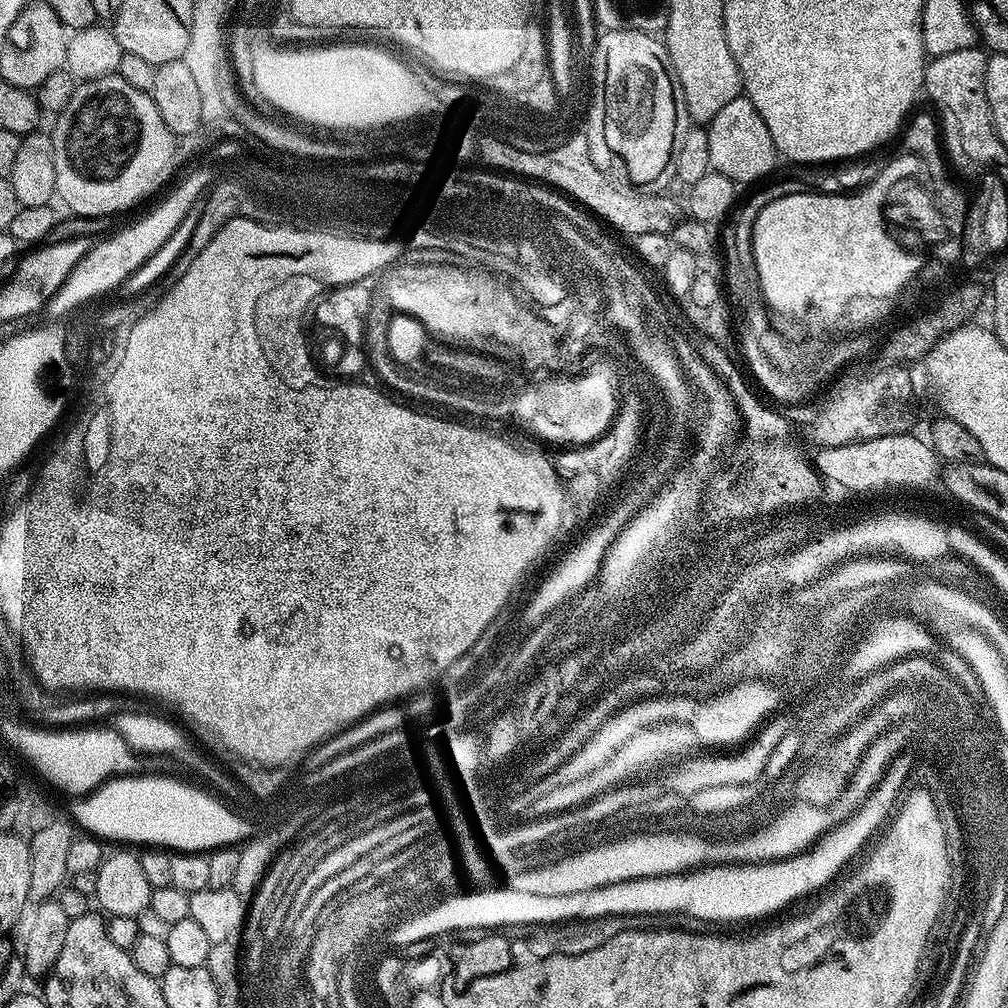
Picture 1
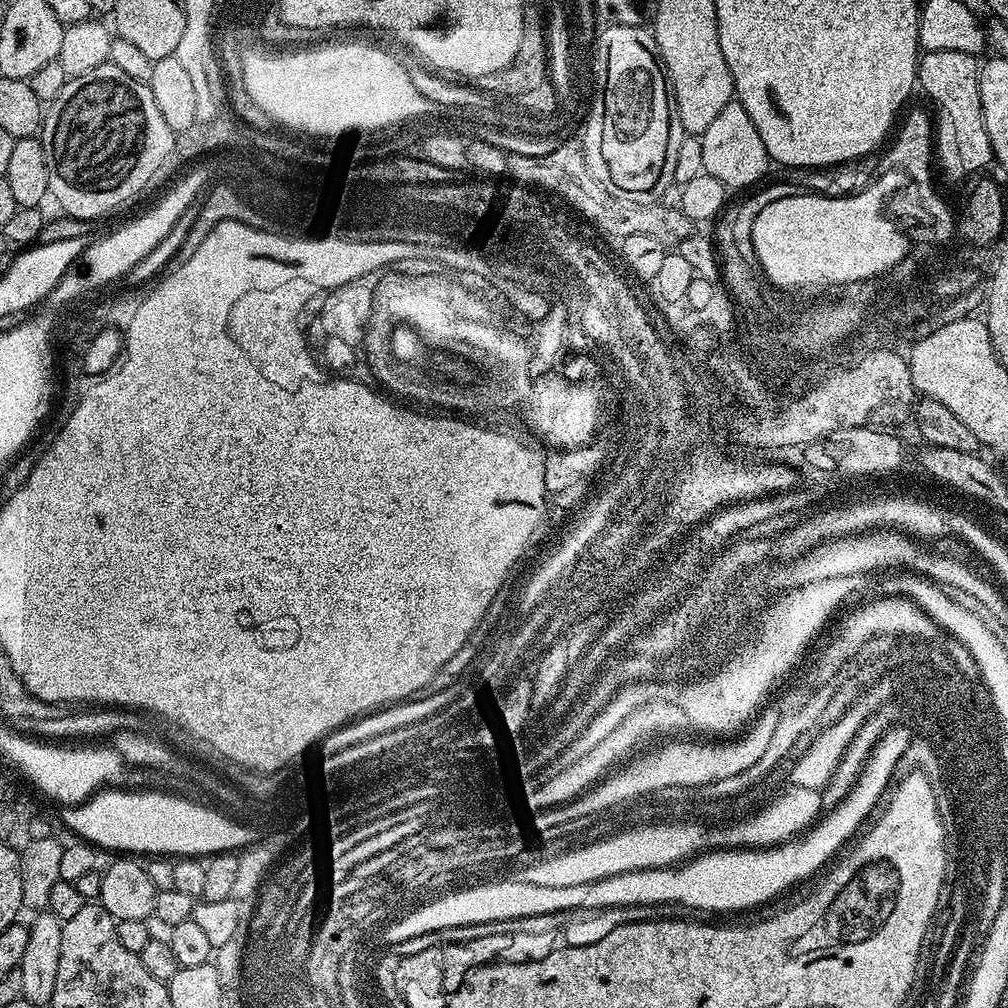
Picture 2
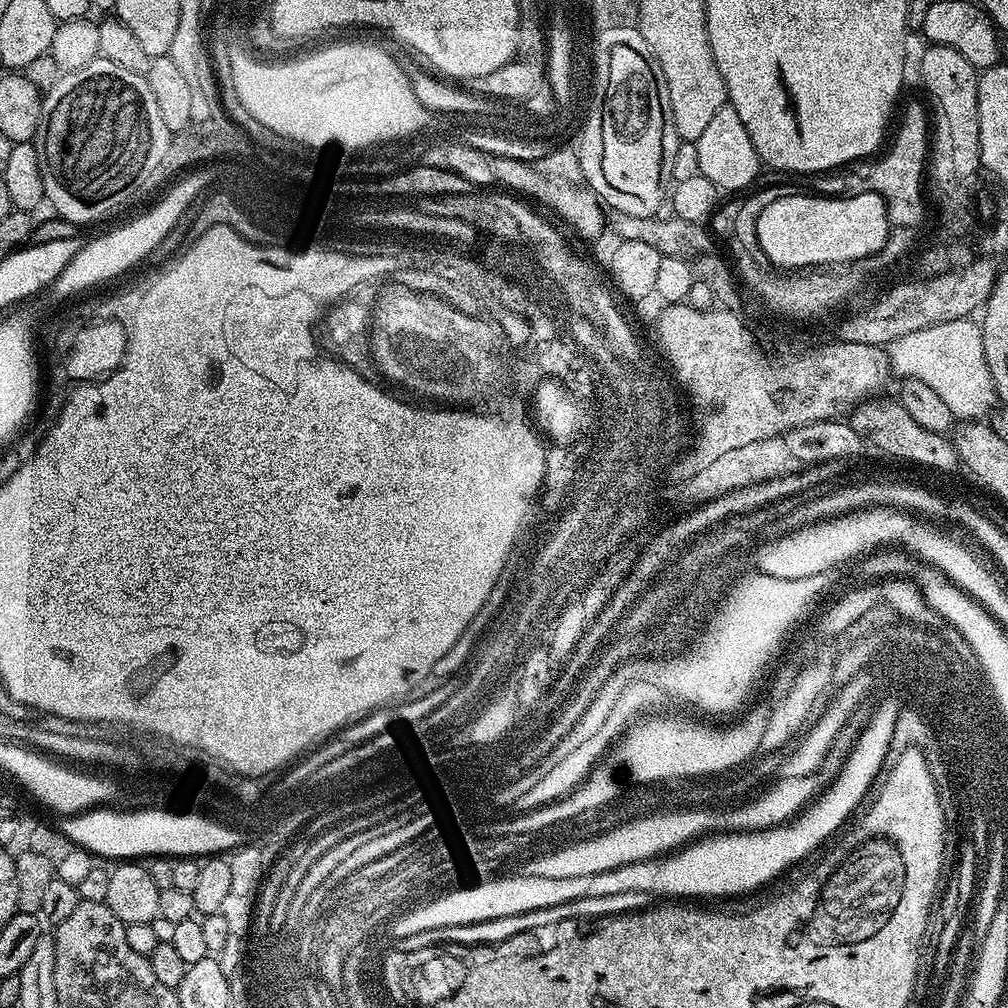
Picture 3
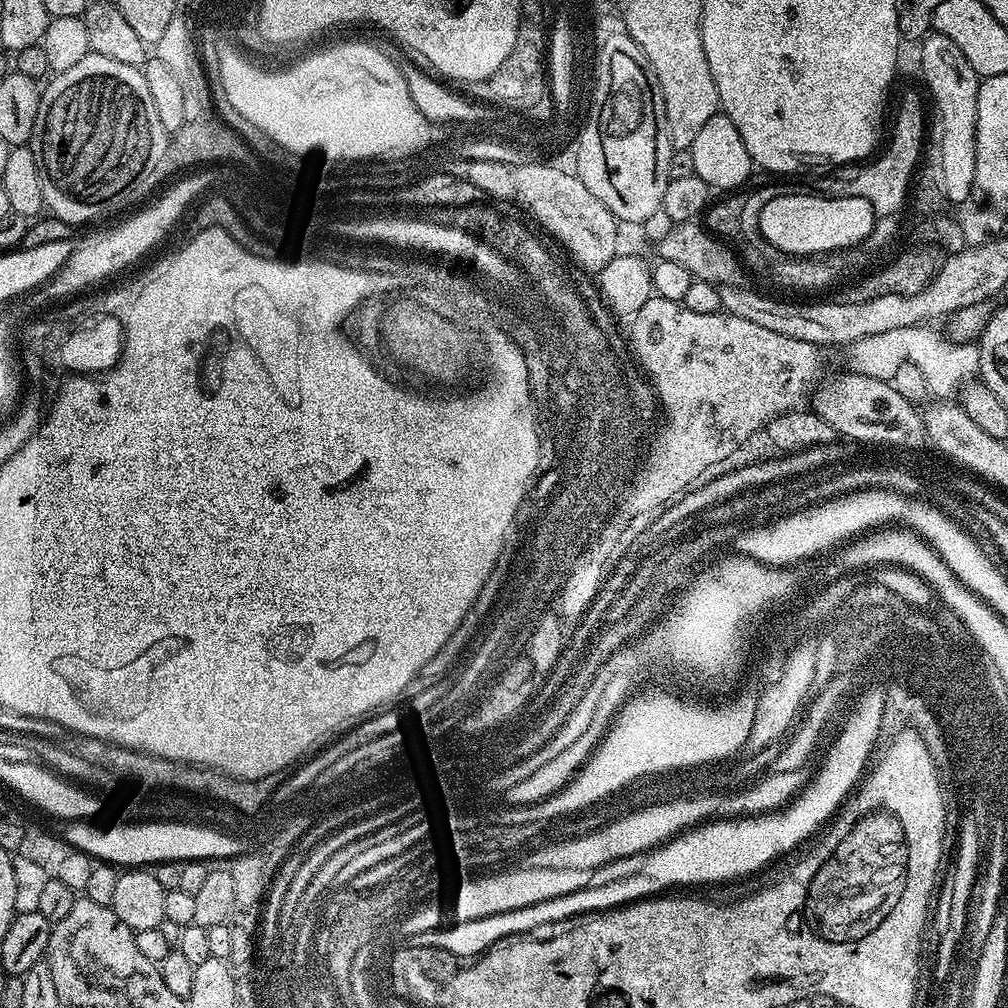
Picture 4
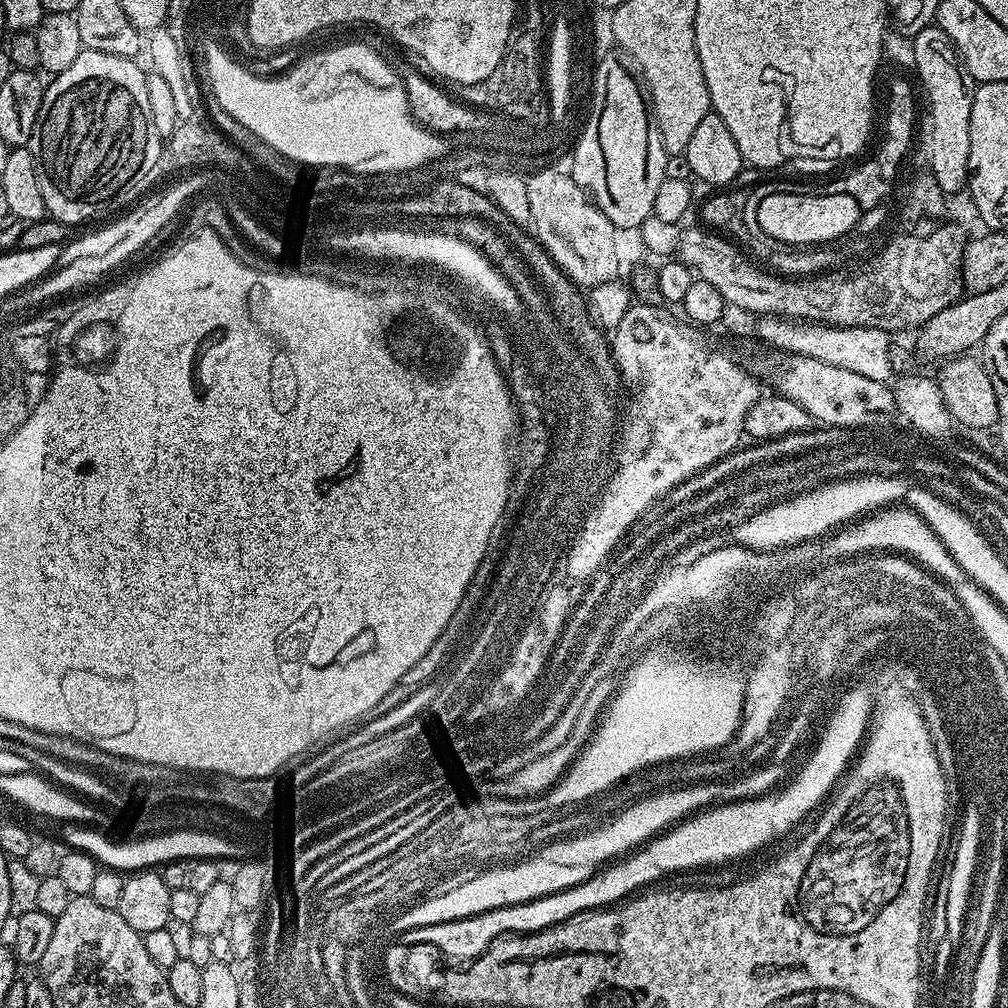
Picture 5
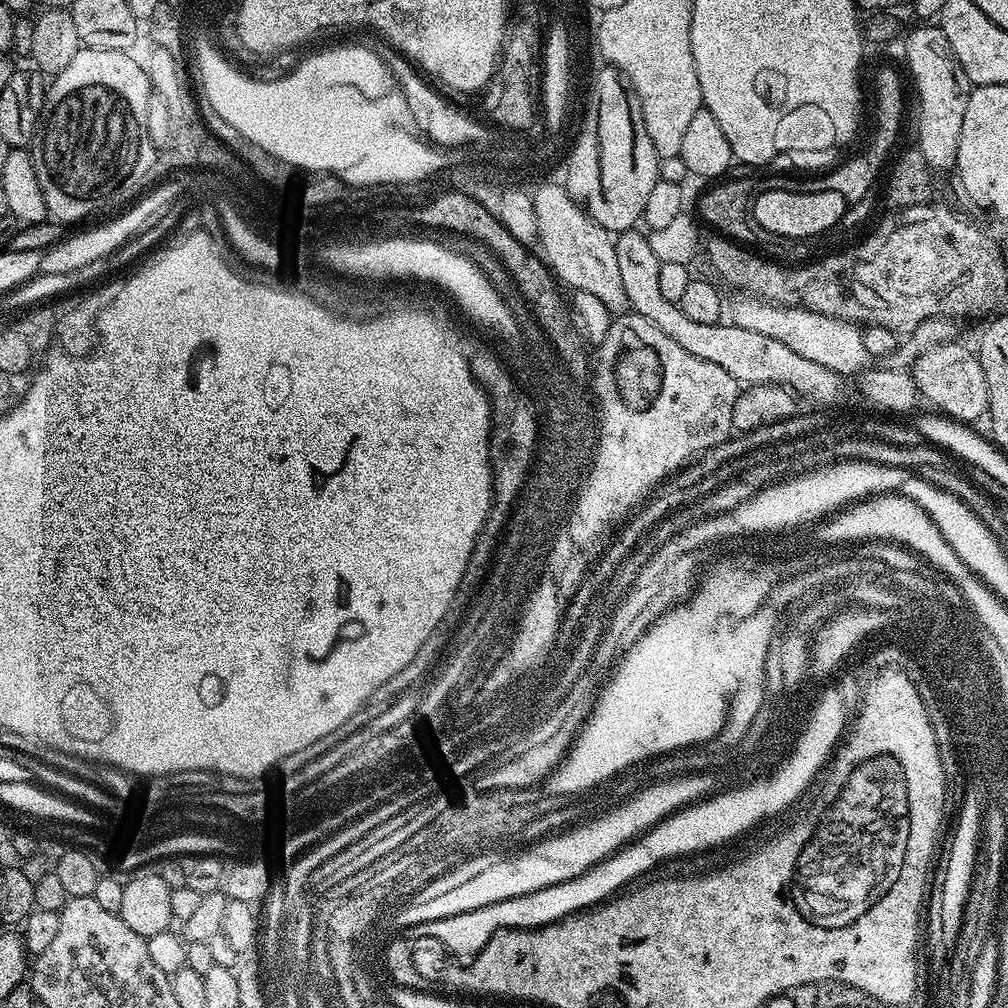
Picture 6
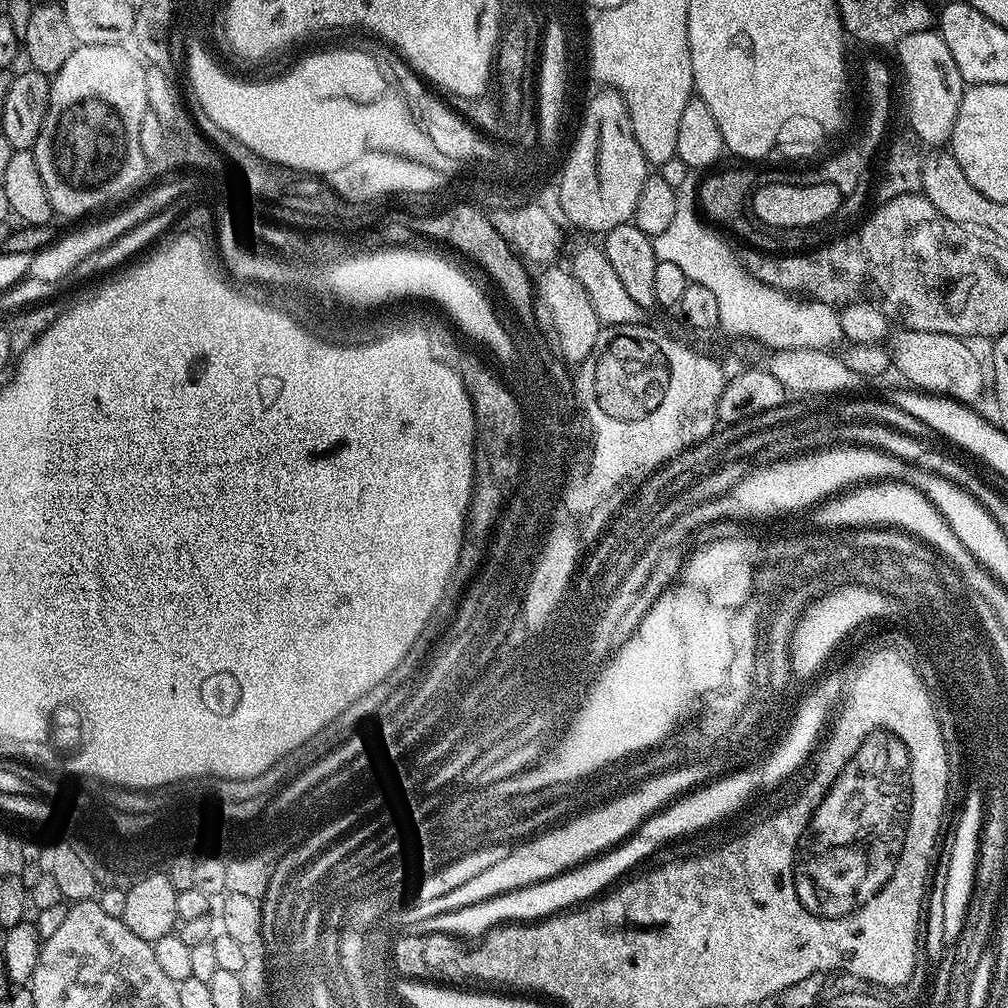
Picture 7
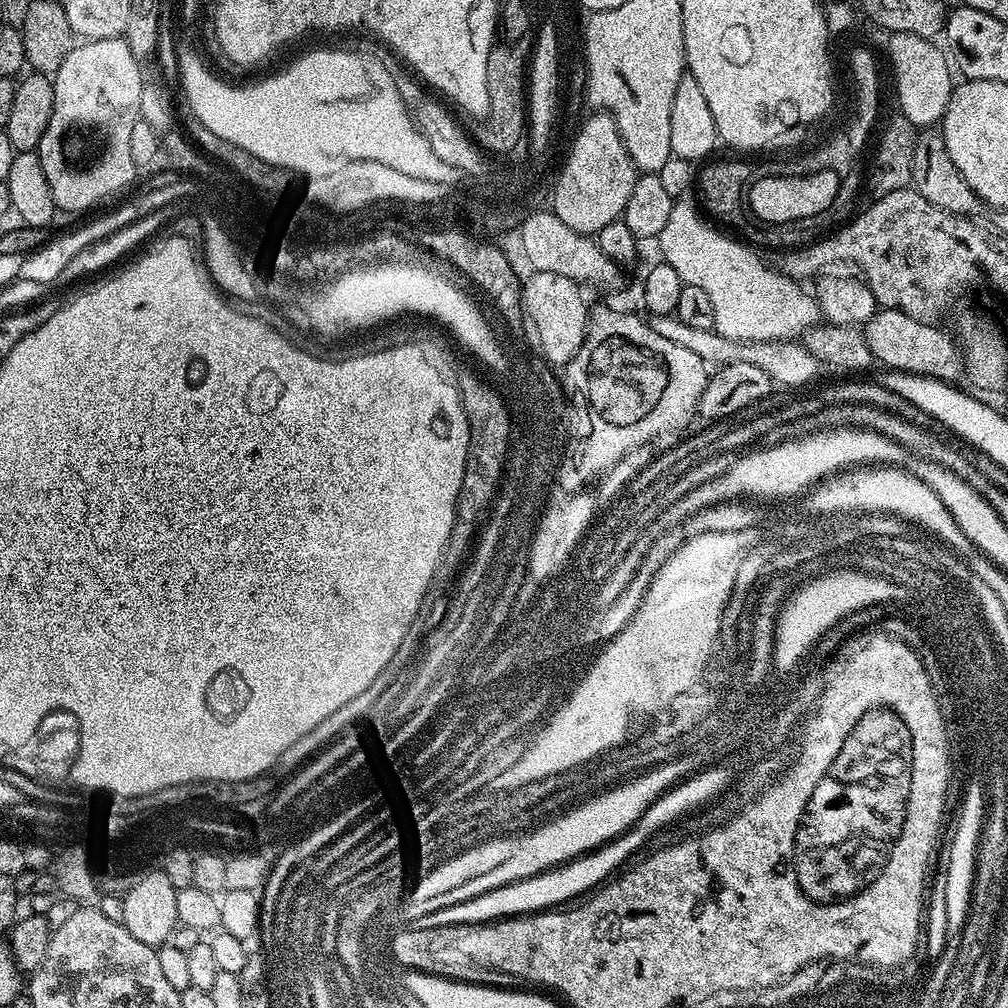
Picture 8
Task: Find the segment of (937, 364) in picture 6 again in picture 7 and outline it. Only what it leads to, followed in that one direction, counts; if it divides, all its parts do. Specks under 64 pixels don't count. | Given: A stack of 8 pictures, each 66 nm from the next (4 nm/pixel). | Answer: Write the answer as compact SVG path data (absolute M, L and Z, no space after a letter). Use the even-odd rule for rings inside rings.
M900 330L890 340L890 353L895 371L905 376L913 389L923 393L947 396L964 405L975 405L975 400L986 388L986 368L980 365L978 357L972 353L967 339L938 334L937 332L911 332Z

